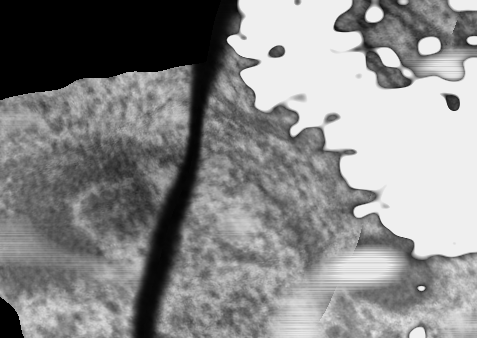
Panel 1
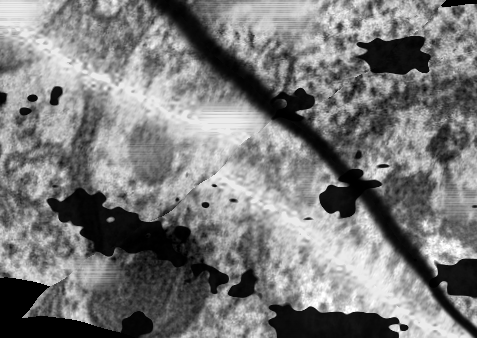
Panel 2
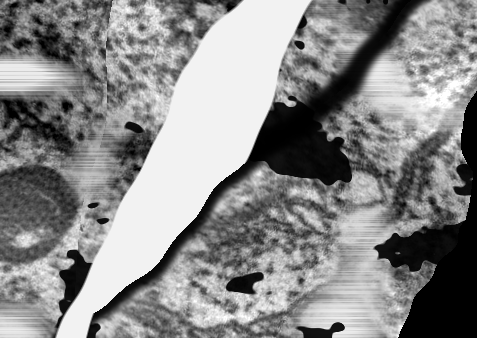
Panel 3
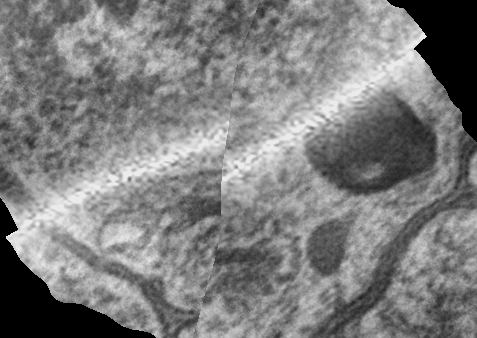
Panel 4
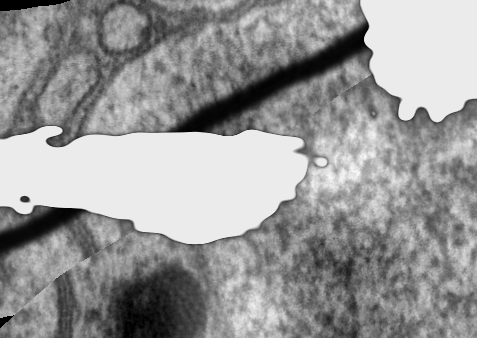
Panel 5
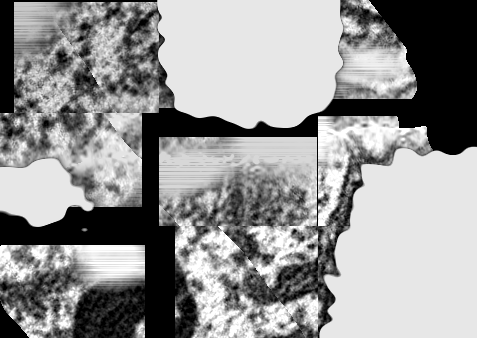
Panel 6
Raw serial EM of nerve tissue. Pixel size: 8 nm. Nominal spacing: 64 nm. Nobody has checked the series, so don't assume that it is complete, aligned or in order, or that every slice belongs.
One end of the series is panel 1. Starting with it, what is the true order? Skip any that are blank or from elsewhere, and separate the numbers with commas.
1, 5, 6, 3, 4, 2

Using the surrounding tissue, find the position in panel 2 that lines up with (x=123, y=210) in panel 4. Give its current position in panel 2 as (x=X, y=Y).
(x=283, y=41)

